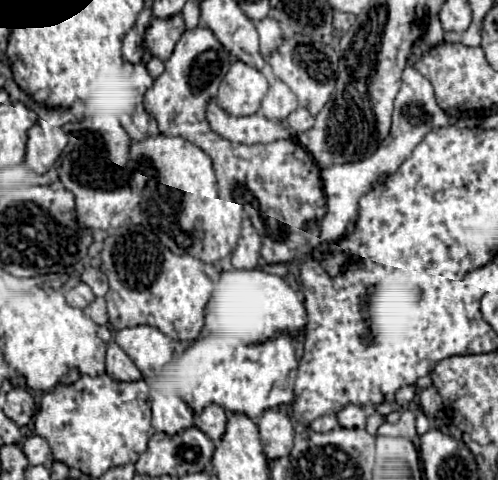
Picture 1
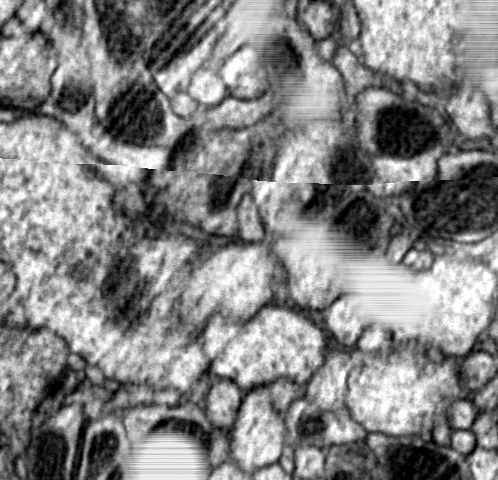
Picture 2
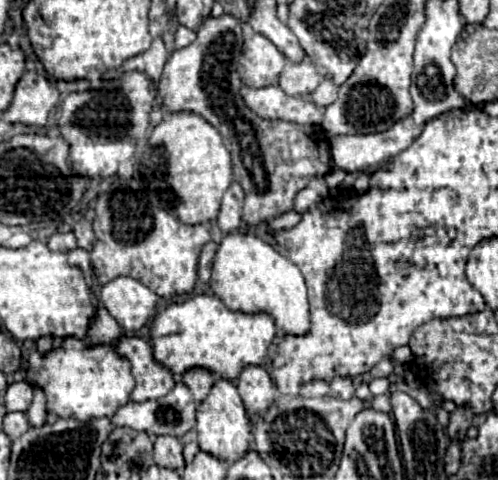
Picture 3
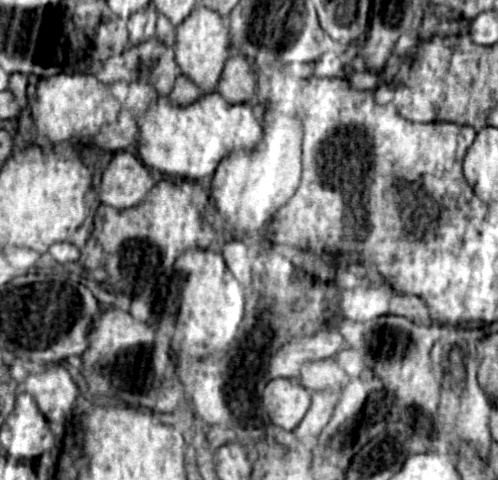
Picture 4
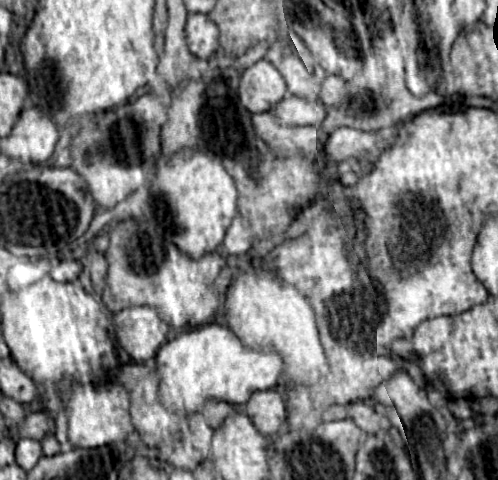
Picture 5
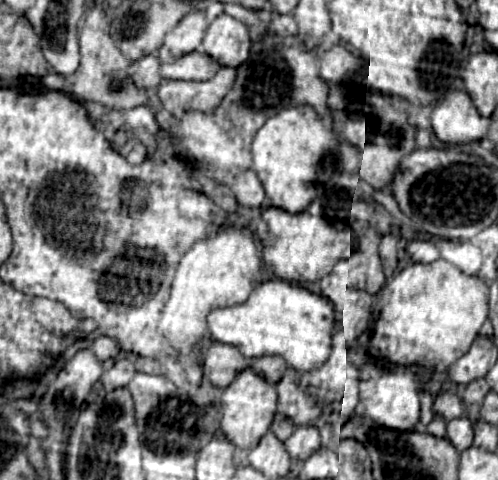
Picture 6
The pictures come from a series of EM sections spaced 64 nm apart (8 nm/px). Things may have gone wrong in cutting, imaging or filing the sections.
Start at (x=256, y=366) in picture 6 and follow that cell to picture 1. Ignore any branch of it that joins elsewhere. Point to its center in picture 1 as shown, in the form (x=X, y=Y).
(x=212, y=421)

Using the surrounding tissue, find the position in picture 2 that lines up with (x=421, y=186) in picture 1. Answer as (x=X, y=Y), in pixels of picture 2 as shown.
(x=46, y=175)

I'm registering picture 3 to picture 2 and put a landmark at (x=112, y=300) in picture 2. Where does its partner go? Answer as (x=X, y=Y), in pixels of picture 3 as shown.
(x=369, y=290)

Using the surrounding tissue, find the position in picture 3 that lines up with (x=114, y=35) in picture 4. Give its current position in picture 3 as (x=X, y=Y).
(x=140, y=450)

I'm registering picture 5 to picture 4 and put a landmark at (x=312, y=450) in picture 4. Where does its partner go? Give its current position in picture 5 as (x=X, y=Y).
(x=280, y=35)

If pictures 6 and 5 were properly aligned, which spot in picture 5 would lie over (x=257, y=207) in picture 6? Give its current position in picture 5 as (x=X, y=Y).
(x=231, y=253)

